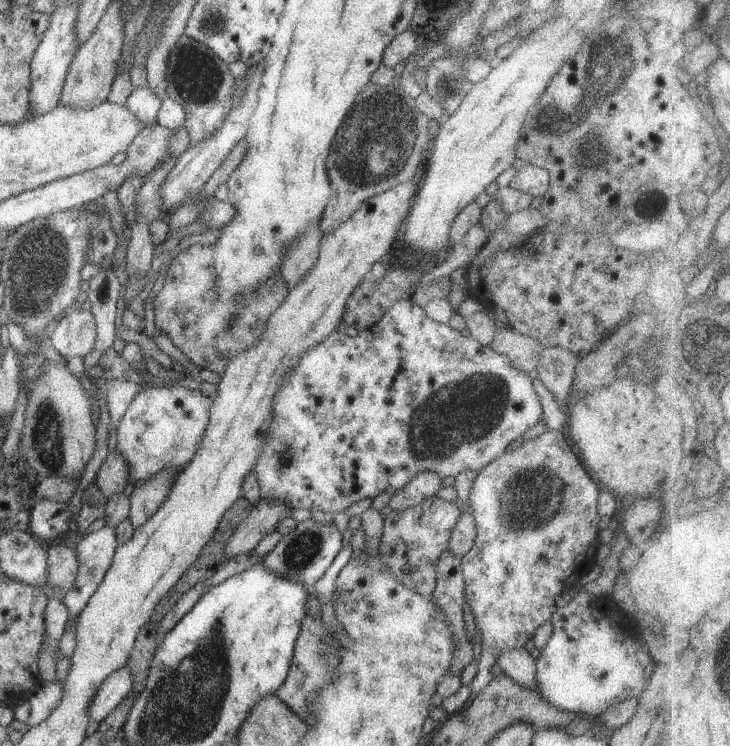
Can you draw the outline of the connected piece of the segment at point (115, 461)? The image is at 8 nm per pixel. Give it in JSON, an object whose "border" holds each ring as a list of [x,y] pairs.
{"border":[[[116,450],[113,453],[108,452],[107,458],[95,476],[94,483],[100,492],[109,499],[111,496],[123,492],[126,484],[129,483],[128,477],[128,463]]]}

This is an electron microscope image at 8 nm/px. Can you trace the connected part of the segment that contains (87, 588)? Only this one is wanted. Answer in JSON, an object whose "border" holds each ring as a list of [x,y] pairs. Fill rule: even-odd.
{"border":[[[108,525],[98,531],[84,533],[77,542],[74,549],[79,571],[71,592],[66,593],[63,598],[69,610],[69,620],[79,616],[90,597],[96,592],[112,564],[118,547],[115,530]]]}

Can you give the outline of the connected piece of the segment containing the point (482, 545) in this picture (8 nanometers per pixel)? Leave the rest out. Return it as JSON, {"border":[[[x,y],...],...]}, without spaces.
{"border":[[[549,430],[534,439],[529,441],[525,440],[519,448],[511,452],[504,452],[502,456],[486,465],[479,472],[479,475],[473,482],[471,498],[472,516],[475,520],[477,535],[474,546],[470,549],[470,552],[461,558],[461,569],[465,582],[465,602],[468,603],[468,606],[472,609],[472,614],[474,614],[475,626],[478,631],[477,642],[480,644],[480,648],[477,648],[477,658],[479,661],[477,675],[472,682],[469,683],[472,695],[478,694],[484,687],[487,687],[494,678],[490,669],[497,663],[499,654],[505,650],[519,649],[522,647],[527,648],[526,642],[530,640],[530,636],[536,634],[539,626],[551,620],[556,610],[556,598],[558,598],[559,595],[565,594],[569,588],[576,587],[582,576],[586,575],[595,566],[597,548],[600,544],[598,533],[601,531],[598,527],[601,516],[596,511],[600,490],[601,486],[594,482],[587,474],[587,470],[583,467],[581,459],[578,458],[573,446],[569,444],[566,432],[562,430]]]}

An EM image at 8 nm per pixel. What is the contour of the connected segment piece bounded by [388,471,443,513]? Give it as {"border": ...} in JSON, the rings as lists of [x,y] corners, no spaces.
{"border":[[[431,471],[418,473],[404,489],[395,492],[388,506],[395,513],[403,513],[409,508],[421,505],[425,500],[436,497],[443,478]]]}

